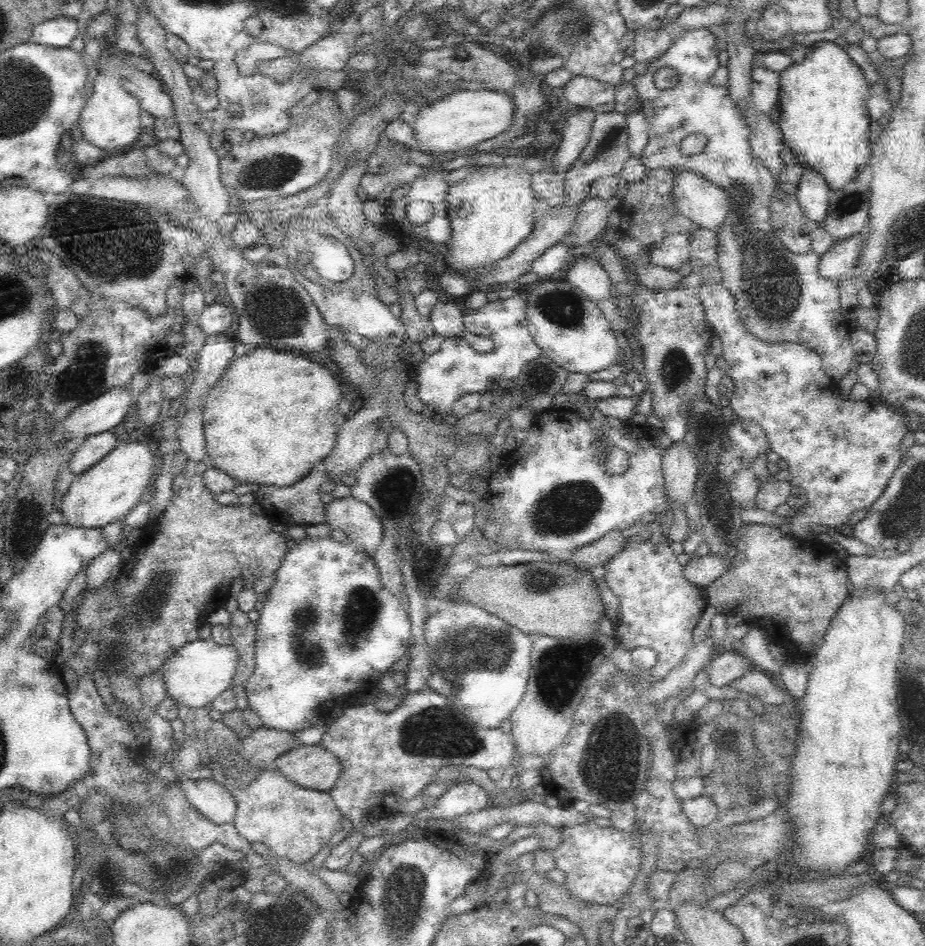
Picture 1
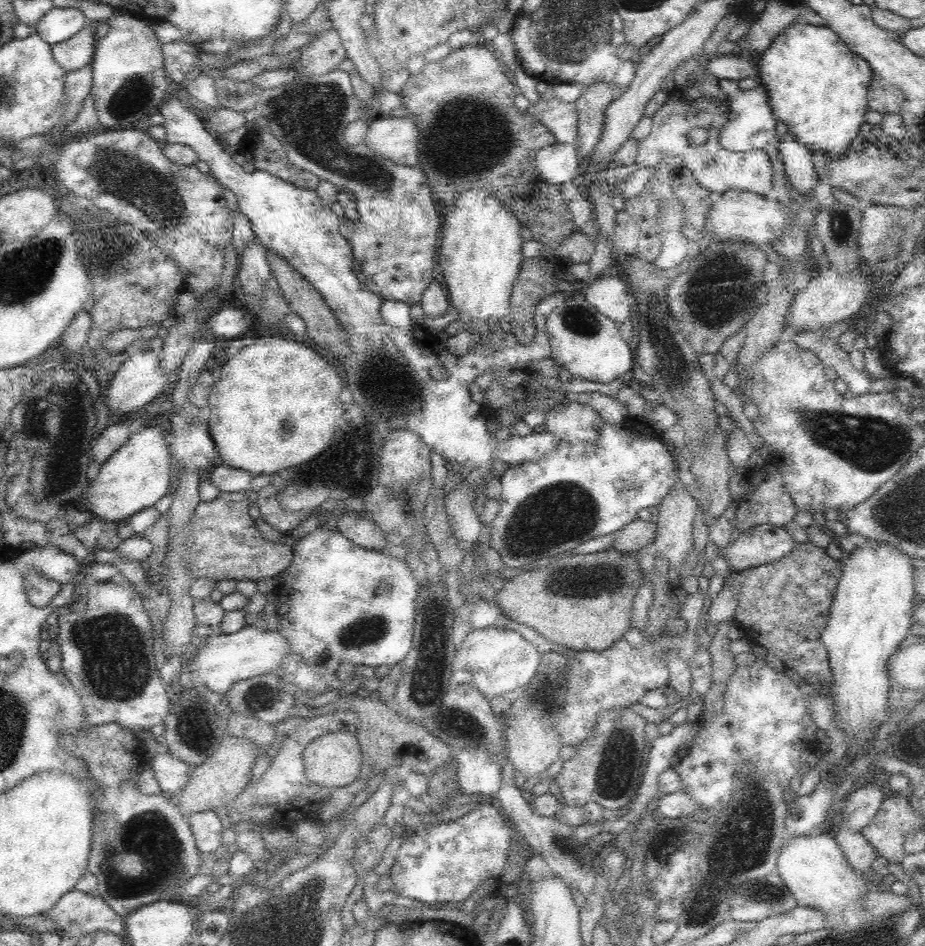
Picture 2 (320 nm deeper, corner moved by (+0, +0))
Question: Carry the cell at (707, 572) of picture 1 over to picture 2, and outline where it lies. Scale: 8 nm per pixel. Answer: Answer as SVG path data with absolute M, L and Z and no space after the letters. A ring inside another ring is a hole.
M762 524L742 531L738 540L728 543L721 553L724 553L730 571L738 572L774 562L788 554L794 544L794 538L786 528Z

